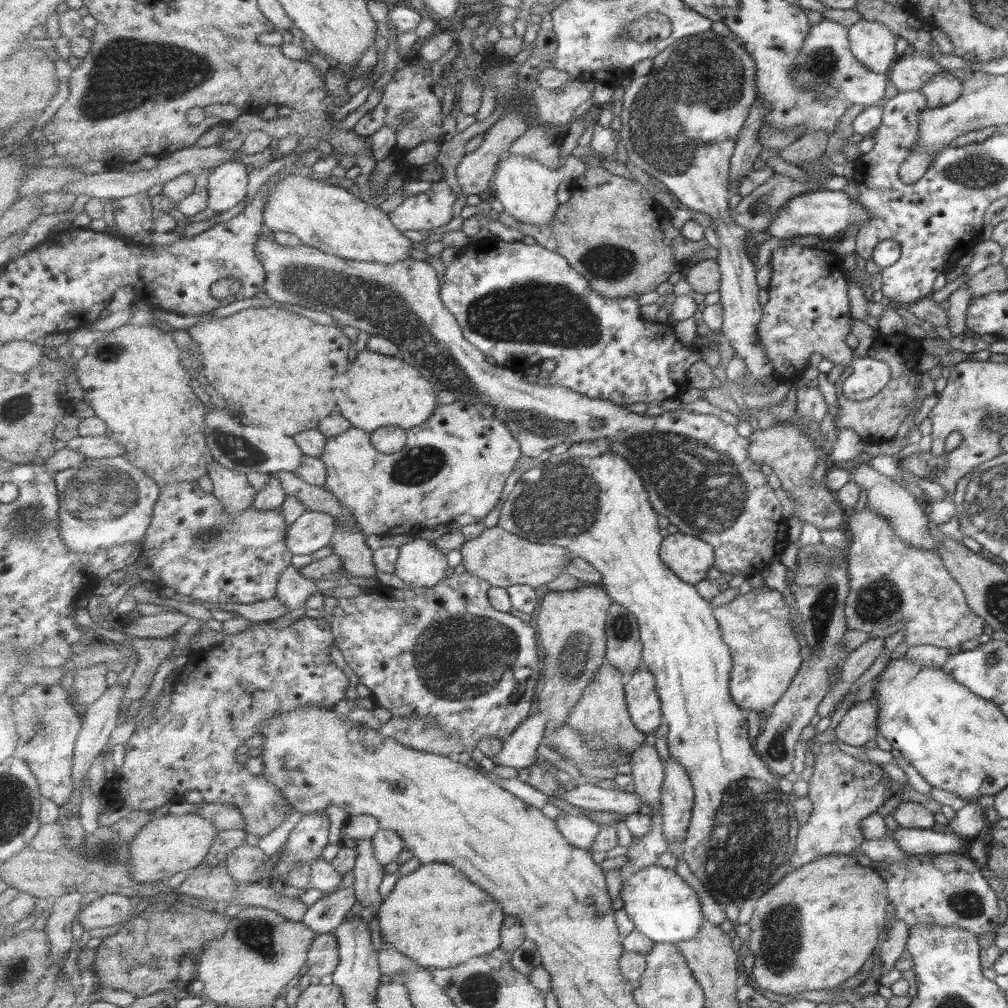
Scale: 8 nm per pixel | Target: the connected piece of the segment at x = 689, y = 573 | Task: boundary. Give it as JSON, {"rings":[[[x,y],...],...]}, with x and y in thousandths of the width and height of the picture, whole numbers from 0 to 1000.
{"rings":[[[673,526],[659,534],[655,553],[680,577],[690,580],[701,573],[701,565],[708,562],[710,550],[699,535]]]}

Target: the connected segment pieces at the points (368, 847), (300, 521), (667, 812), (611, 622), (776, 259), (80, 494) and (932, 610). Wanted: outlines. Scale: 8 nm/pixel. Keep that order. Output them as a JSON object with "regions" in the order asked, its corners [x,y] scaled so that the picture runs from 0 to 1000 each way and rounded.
{"regions":[[[[353,833],[353,845],[355,846],[350,868],[352,871],[350,882],[353,890],[361,899],[369,899],[375,911],[377,899],[381,896],[378,888],[378,880],[381,877],[382,861],[372,851],[368,833]]],[[[303,507],[288,523],[284,538],[292,551],[310,551],[322,544],[333,529],[334,515],[320,507]]],[[[666,748],[659,765],[657,800],[660,831],[663,835],[678,837],[687,813],[690,786],[684,767]]],[[[608,598],[601,617],[601,629],[603,630],[603,648],[601,655],[608,661],[611,661],[616,667],[623,671],[632,664],[639,661],[637,649],[639,647],[639,638],[635,634],[635,618],[633,614],[618,600]]],[[[781,243],[768,247],[762,261],[765,264],[765,275],[760,286],[762,298],[757,302],[757,312],[753,319],[753,336],[759,348],[759,356],[763,357],[763,362],[767,364],[767,372],[773,377],[783,375],[783,361],[789,365],[787,371],[793,371],[799,365],[803,351],[813,351],[815,356],[824,358],[826,362],[843,364],[844,361],[848,361],[850,367],[856,367],[852,369],[854,373],[848,375],[846,387],[850,387],[852,383],[852,389],[858,395],[865,395],[873,389],[883,377],[881,364],[878,361],[866,361],[866,357],[860,357],[860,355],[850,355],[844,345],[838,341],[839,332],[844,329],[842,328],[844,313],[839,293],[840,281],[836,276],[835,257],[825,248],[811,247],[807,244]]],[[[122,451],[86,454],[78,465],[54,470],[61,494],[61,530],[73,547],[94,550],[116,541],[140,541],[151,520],[159,482]]],[[[860,503],[838,511],[841,513],[843,541],[839,550],[839,569],[842,587],[837,595],[837,613],[839,623],[864,627],[876,624],[889,617],[896,620],[896,637],[900,643],[912,640],[924,640],[940,644],[951,641],[957,635],[969,634],[974,629],[975,615],[962,607],[952,581],[943,573],[928,546],[918,546],[901,541],[894,536],[874,511]]]]}

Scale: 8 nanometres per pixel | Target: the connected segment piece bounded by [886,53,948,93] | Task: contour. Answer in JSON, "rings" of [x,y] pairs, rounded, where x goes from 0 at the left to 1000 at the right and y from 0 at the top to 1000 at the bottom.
{"rings":[[[913,53],[904,54],[902,56],[897,56],[890,58],[882,67],[882,70],[879,72],[880,77],[885,81],[885,84],[891,89],[894,90],[912,90],[914,84],[917,81],[920,81],[922,77],[926,75],[929,71],[932,70],[940,70],[938,67],[934,67],[929,62],[926,62],[926,59],[923,59],[921,56],[917,56]]]}

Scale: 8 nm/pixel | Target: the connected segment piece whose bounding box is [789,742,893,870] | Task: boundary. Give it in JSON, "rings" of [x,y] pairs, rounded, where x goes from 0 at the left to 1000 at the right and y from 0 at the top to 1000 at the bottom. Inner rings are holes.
{"rings":[[[811,737],[807,767],[802,774],[800,791],[805,795],[805,807],[791,827],[790,841],[783,855],[787,862],[802,858],[818,848],[833,846],[846,848],[857,834],[854,813],[868,808],[880,793],[886,790],[881,782],[882,772],[864,755],[852,755],[835,747],[825,737]]]}

